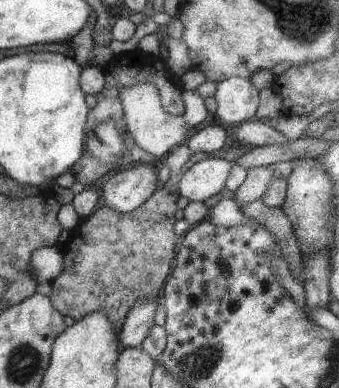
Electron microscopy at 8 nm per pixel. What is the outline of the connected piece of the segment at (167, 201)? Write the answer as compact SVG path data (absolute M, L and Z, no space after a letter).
M159 184L154 193L140 206L132 211L118 213L108 205L99 205L87 217L73 228L68 237L68 248L63 250L64 267L62 273L51 281L52 293L49 300L56 311L68 315L78 321L92 311L104 311L111 322L119 329L129 310L138 299L155 299L162 289L166 275L170 273L170 261L174 257L178 237L172 233L174 225L174 197L172 191L165 184Z

